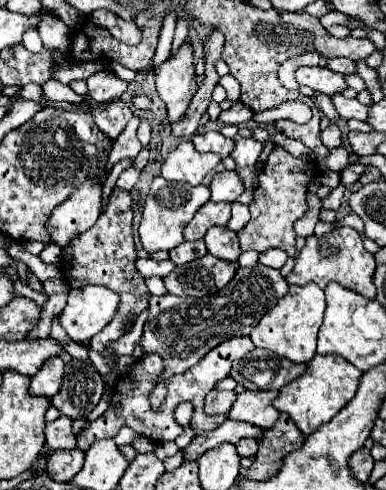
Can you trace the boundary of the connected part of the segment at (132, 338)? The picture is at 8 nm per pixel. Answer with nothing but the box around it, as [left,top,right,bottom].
[116,307,149,356]

